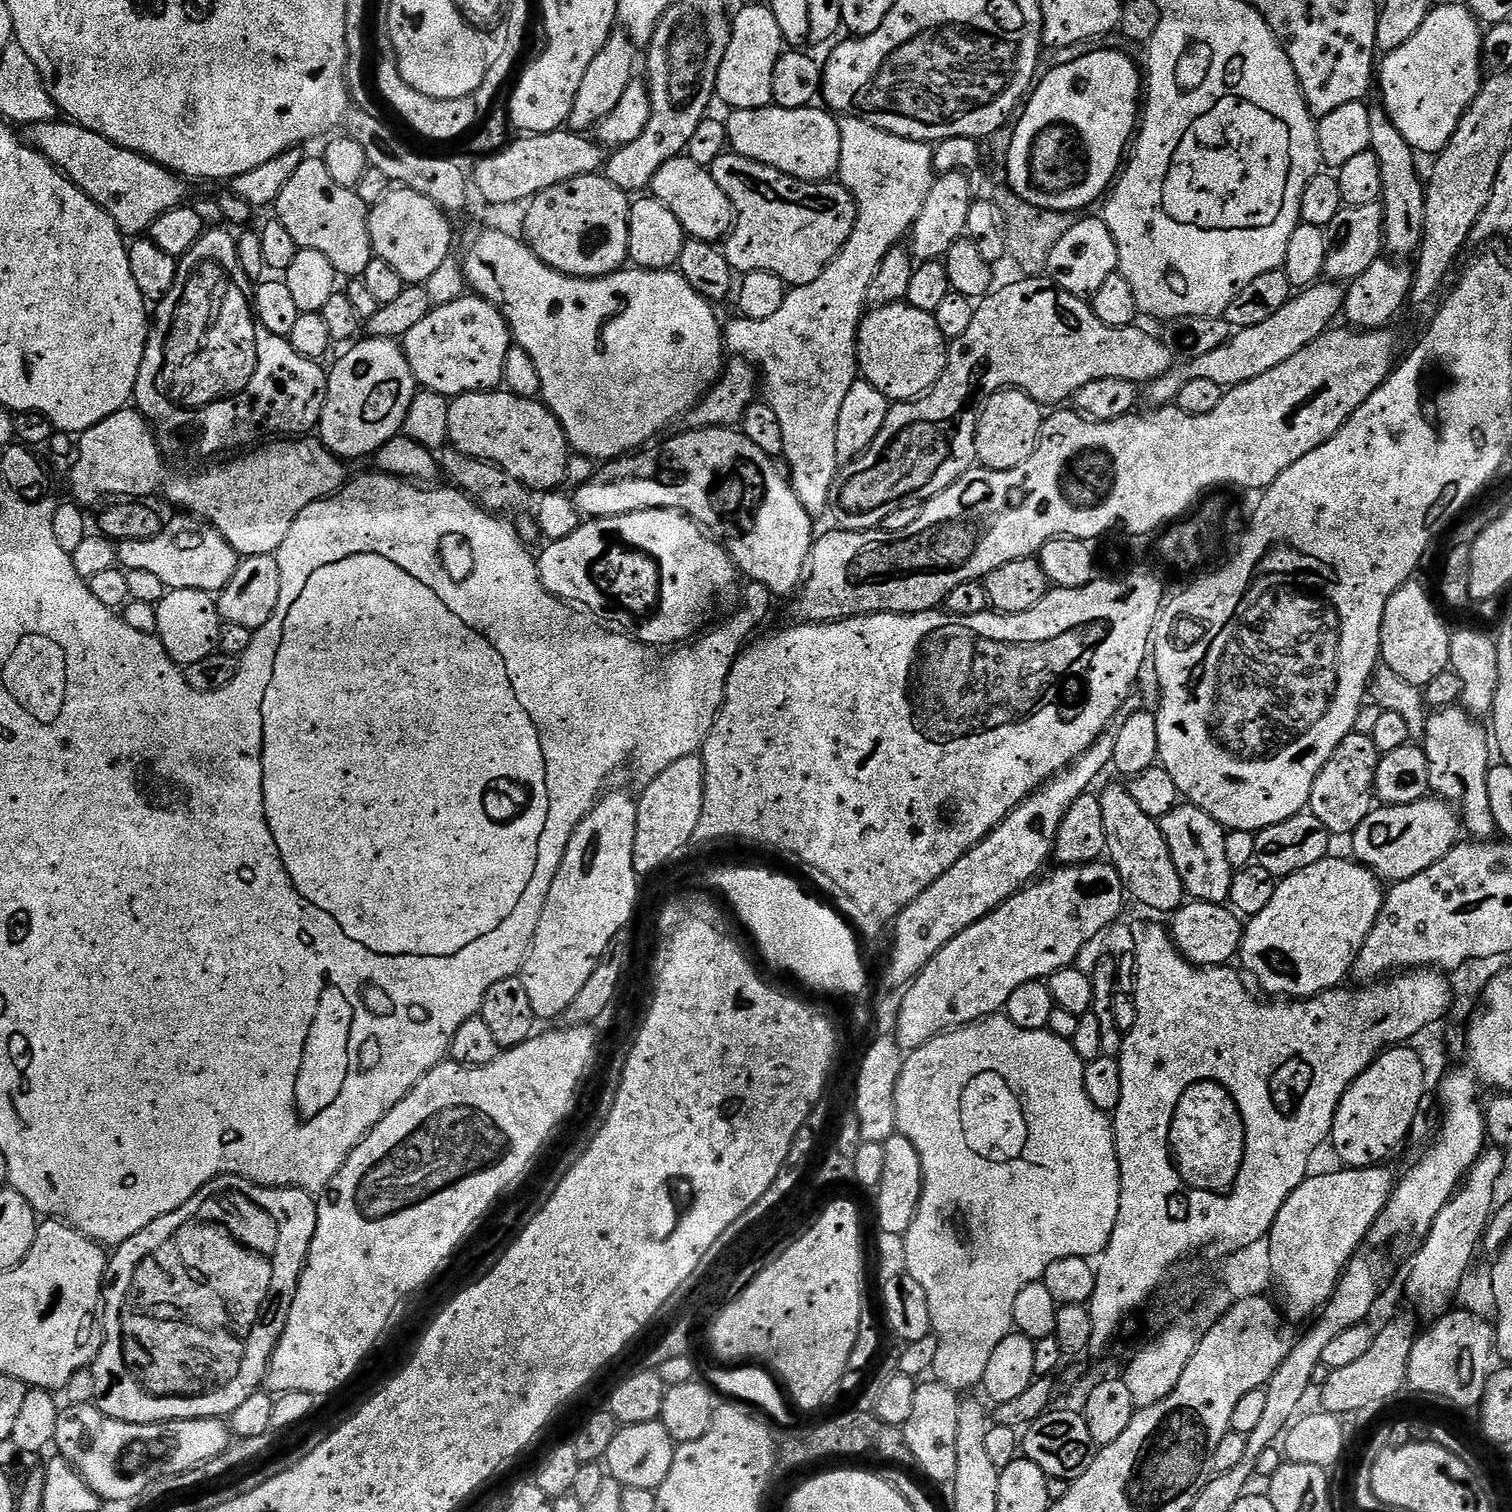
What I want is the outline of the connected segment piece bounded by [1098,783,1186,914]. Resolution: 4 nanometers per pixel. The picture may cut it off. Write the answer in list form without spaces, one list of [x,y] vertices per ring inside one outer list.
[[[1108,784],[1098,792],[1100,805],[1102,806],[1102,818],[1106,822],[1106,849],[1107,859],[1110,861],[1116,873],[1122,878],[1127,895],[1132,896],[1144,908],[1153,908],[1156,912],[1171,914],[1184,907],[1186,903],[1186,891],[1184,882],[1178,872],[1178,866],[1174,864],[1174,858],[1170,854],[1170,846],[1162,834],[1157,817],[1146,814],[1134,802],[1134,794],[1130,794],[1127,787],[1121,784]]]

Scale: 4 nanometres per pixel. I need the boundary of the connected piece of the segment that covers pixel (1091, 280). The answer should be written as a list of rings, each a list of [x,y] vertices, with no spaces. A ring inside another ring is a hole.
[[[1080,218],[1071,230],[1066,230],[1062,242],[1058,242],[1054,250],[1050,250],[1046,272],[1062,290],[1081,298],[1091,298],[1102,287],[1102,282],[1106,282],[1110,274],[1118,271],[1119,266],[1118,246],[1106,222],[1102,218],[1096,220]]]

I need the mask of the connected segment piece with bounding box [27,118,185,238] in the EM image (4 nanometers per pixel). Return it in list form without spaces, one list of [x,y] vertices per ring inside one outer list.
[[[57,118],[31,125],[27,132],[27,139],[52,161],[58,171],[114,218],[125,237],[143,237],[162,214],[185,203],[185,181],[181,177],[142,154],[120,148],[102,138],[102,134],[94,134],[94,130],[86,130],[67,118]]]

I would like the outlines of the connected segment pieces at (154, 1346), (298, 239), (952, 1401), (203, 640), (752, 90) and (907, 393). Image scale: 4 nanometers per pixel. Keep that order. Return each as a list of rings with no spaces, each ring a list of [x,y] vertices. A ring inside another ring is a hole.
[[[219,1176],[210,1181],[186,1206],[170,1214],[158,1217],[146,1230],[138,1230],[134,1238],[122,1242],[111,1253],[108,1269],[104,1275],[102,1293],[102,1323],[104,1341],[90,1369],[94,1378],[94,1403],[110,1420],[121,1420],[131,1424],[161,1424],[171,1420],[201,1420],[202,1418],[230,1418],[250,1394],[261,1391],[268,1374],[268,1364],[282,1338],[286,1318],[290,1314],[300,1275],[308,1260],[308,1251],[316,1229],[315,1195],[301,1188],[267,1188],[240,1176]]]
[[[304,159],[294,178],[290,178],[282,194],[278,194],[274,211],[275,219],[286,226],[297,249],[309,248],[326,254],[326,258],[330,258],[330,266],[334,266],[341,277],[363,277],[366,266],[370,266],[374,258],[368,225],[369,205],[358,198],[356,189],[334,182],[323,159]]]
[[[917,1383],[914,1394],[914,1410],[910,1418],[902,1425],[904,1437],[912,1451],[915,1467],[920,1467],[932,1480],[951,1481],[956,1475],[958,1462],[958,1412],[961,1397],[956,1396],[957,1389],[950,1384]]]
[[[202,590],[165,591],[162,602],[156,605],[158,626],[156,635],[160,637],[162,646],[170,654],[173,662],[187,666],[194,662],[202,662],[202,658],[210,658],[220,646],[220,612],[216,609],[217,597],[211,592]]]
[[[767,3],[746,5],[740,13],[732,16],[730,46],[726,46],[722,66],[718,66],[715,99],[719,103],[721,100],[722,103],[729,104],[729,109],[732,110],[769,107],[774,90],[774,66],[778,66],[778,58],[785,51],[782,29]]]
[[[907,302],[872,308],[860,321],[860,328],[856,332],[858,372],[863,379],[870,382],[870,386],[874,386],[874,390],[882,390],[889,402],[915,400],[930,391],[938,382],[948,361],[948,345],[949,341],[944,339],[942,330],[938,330],[938,322],[931,312],[918,310]]]

